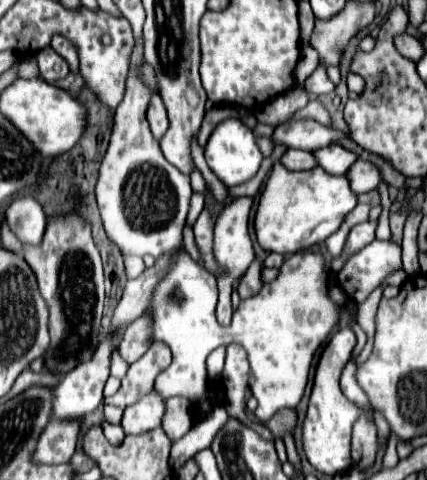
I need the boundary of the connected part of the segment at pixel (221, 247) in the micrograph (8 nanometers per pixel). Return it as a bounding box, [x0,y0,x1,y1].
[214,197,254,327]

